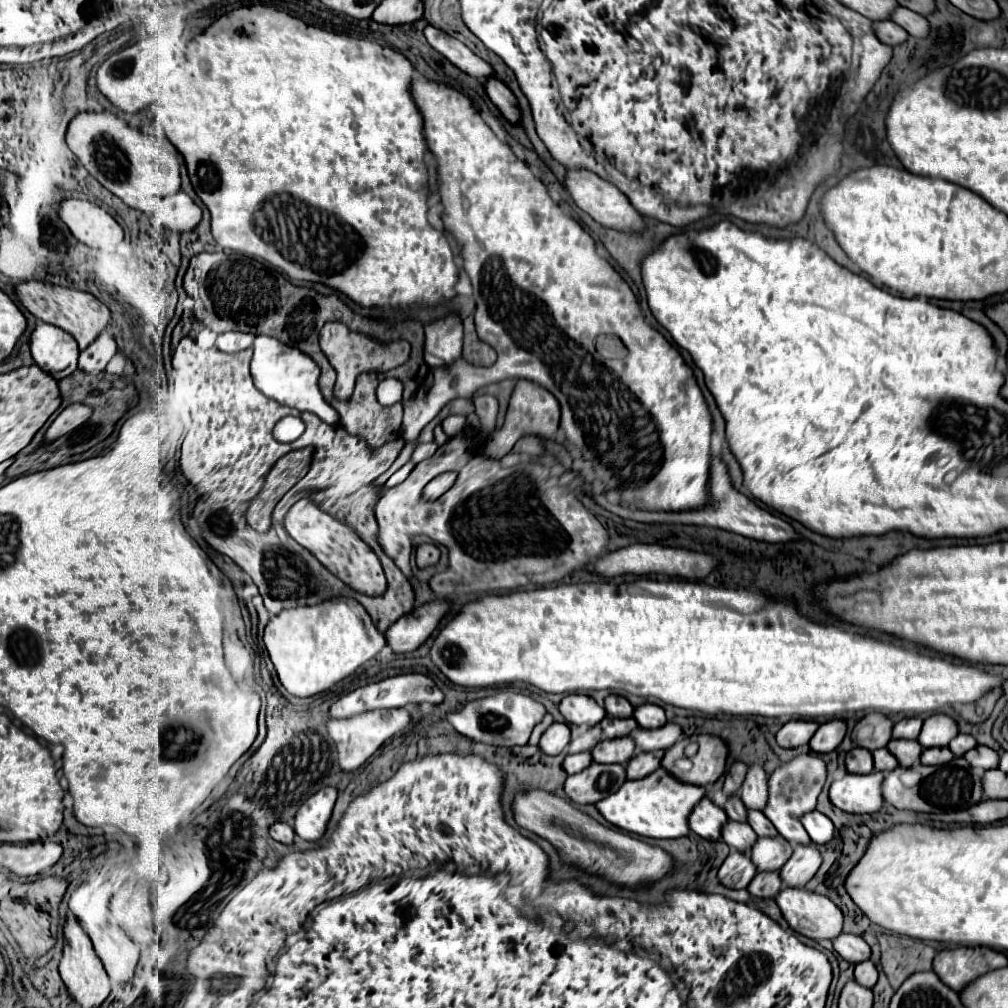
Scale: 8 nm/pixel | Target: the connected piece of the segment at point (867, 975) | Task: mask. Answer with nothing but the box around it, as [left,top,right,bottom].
[855,960,877,988]

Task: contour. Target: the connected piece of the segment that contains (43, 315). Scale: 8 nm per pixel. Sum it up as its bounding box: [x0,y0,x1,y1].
[15,280,111,348]

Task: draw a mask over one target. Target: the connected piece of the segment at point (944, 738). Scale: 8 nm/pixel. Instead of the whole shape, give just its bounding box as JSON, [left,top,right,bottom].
[919,714,959,748]

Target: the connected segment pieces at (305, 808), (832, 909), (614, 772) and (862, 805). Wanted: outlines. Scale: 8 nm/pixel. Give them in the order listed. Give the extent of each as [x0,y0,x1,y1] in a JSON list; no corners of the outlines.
[[295,788,337,842],[777,888,843,940],[565,762,627,804],[829,772,885,814]]

